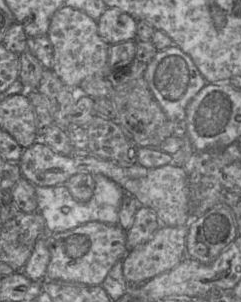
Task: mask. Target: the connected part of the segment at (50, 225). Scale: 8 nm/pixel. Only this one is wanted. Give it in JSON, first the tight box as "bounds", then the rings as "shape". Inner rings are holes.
{"bounds":[35,174,125,233],"shape":[[[102,174],[93,175],[95,188],[86,202],[75,200],[65,185],[35,186],[37,211],[44,217],[46,233],[60,233],[74,229],[88,222],[98,221],[109,225],[119,224],[119,208],[125,191],[113,180]]]}

